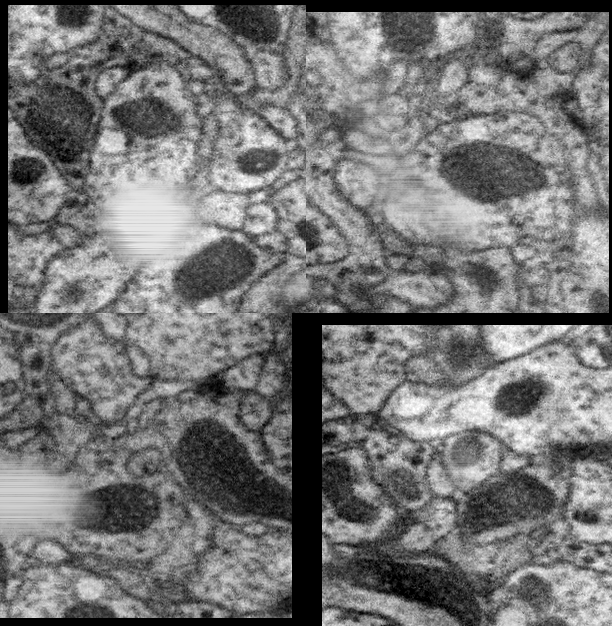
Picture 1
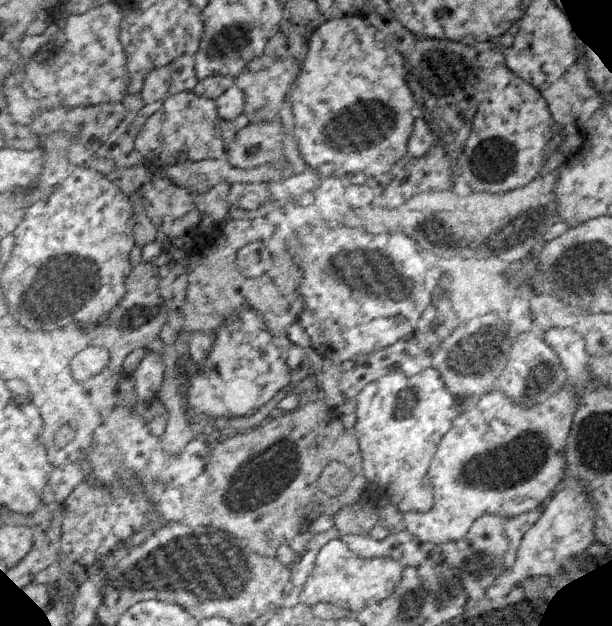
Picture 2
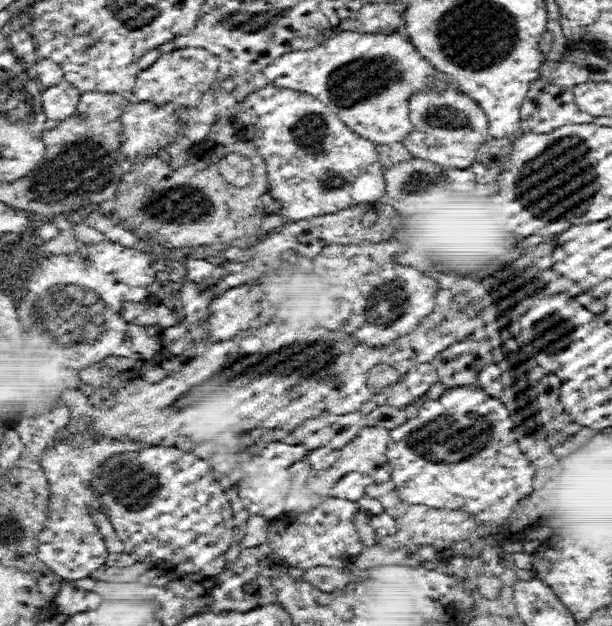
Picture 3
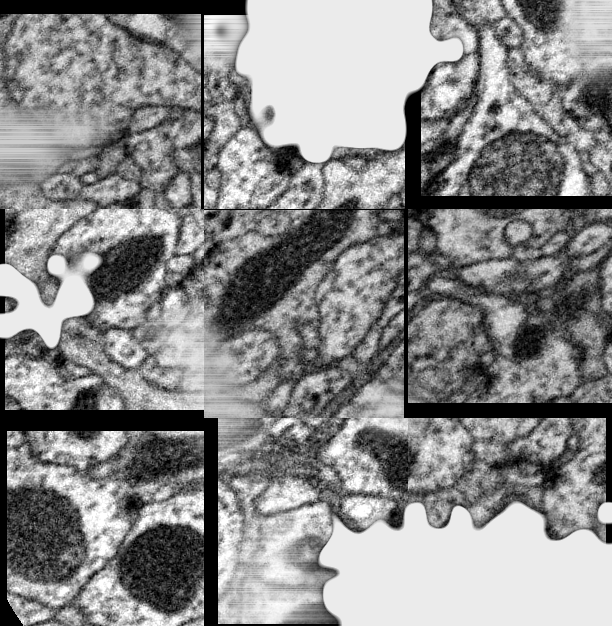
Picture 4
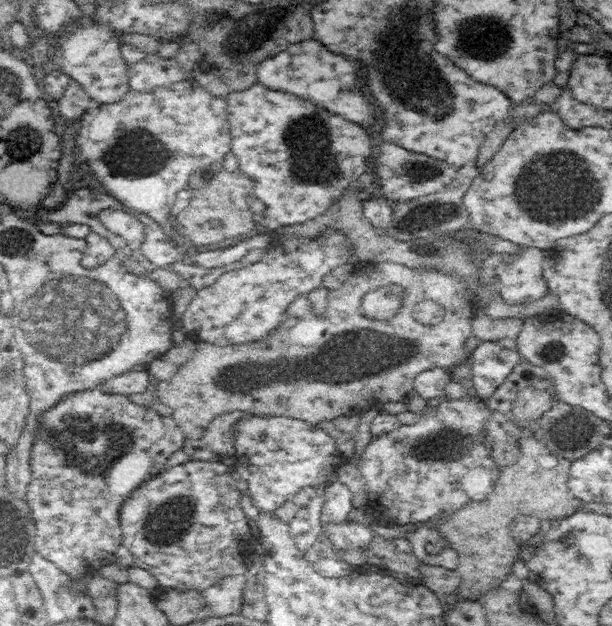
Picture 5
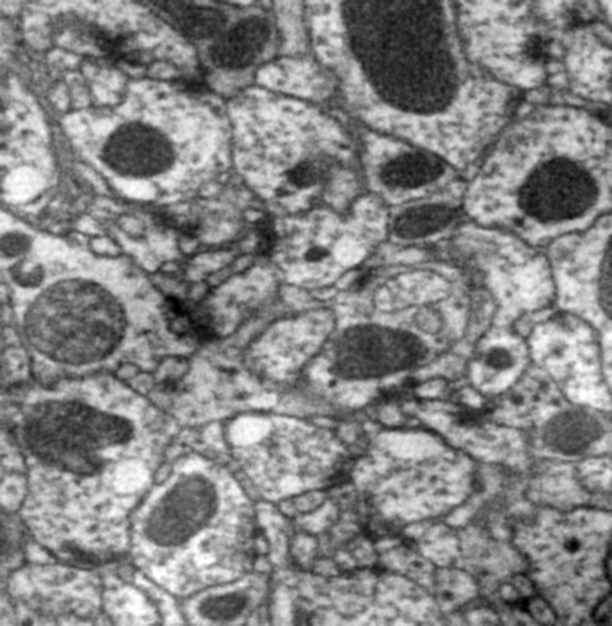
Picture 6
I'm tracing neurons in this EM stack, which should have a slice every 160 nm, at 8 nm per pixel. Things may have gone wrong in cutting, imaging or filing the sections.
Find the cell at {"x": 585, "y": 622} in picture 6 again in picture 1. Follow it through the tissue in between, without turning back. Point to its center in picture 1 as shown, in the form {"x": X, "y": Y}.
{"x": 26, "y": 256}

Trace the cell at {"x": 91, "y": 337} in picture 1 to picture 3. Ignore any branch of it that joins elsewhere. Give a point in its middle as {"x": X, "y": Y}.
{"x": 181, "y": 77}

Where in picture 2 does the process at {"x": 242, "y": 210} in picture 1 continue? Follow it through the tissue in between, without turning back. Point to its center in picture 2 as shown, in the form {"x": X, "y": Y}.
{"x": 263, "y": 90}

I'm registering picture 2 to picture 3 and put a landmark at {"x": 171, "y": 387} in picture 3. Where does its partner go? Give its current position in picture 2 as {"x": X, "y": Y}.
{"x": 152, "y": 332}

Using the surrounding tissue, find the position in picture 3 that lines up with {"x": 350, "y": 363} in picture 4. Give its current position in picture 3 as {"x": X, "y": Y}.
{"x": 290, "y": 246}

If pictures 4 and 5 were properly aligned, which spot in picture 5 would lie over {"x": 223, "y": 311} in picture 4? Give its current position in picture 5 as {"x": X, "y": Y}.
{"x": 372, "y": 356}

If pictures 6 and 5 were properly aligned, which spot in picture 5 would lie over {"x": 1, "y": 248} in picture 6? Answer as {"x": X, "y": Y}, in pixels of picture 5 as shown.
{"x": 1, "y": 248}

